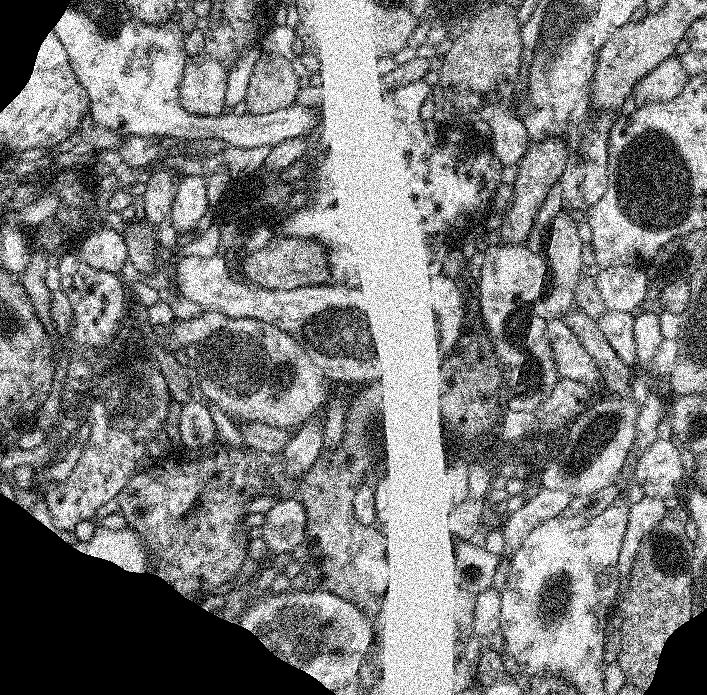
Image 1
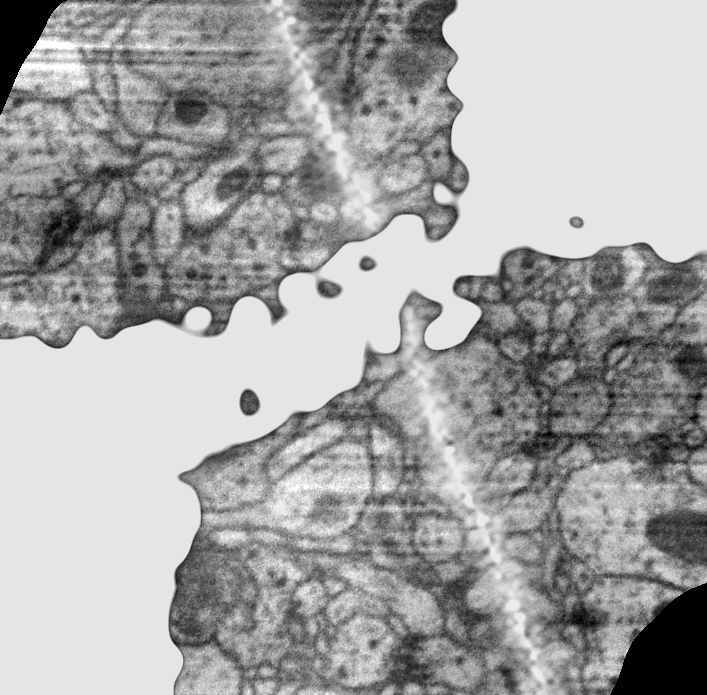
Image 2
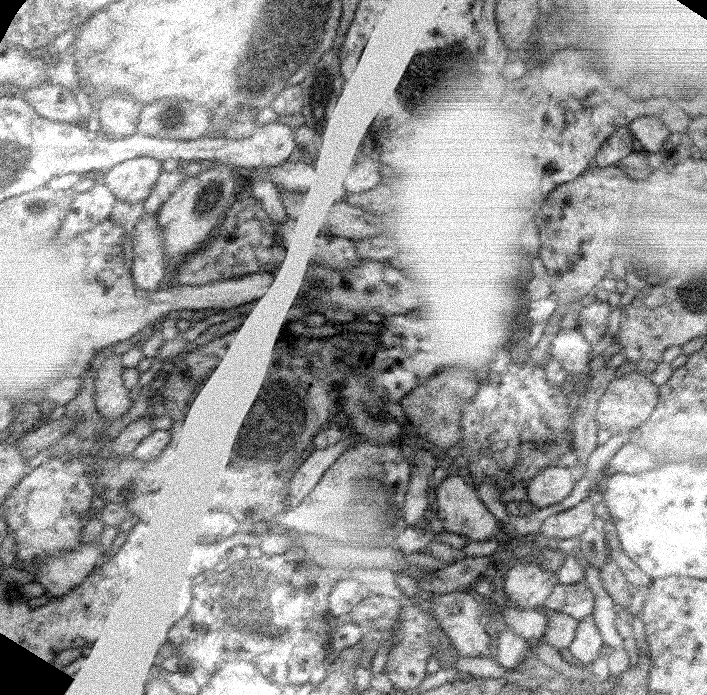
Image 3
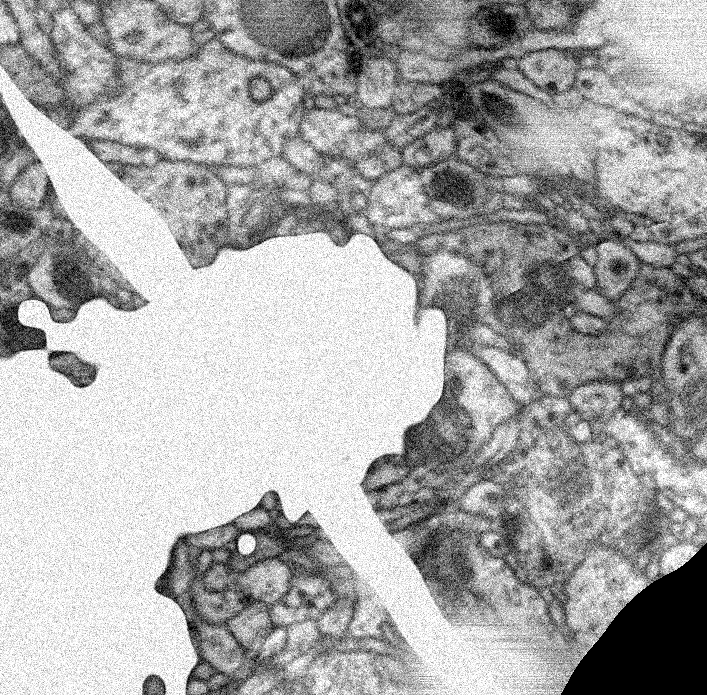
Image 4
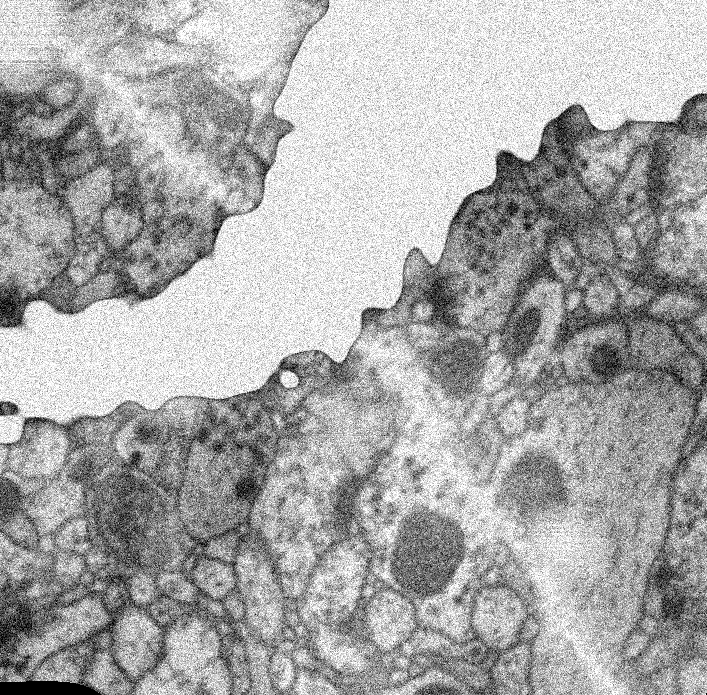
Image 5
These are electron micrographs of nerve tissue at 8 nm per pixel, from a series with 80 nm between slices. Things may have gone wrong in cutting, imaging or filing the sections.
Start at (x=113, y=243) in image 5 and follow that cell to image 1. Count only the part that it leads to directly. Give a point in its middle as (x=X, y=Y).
(x=189, y=206)

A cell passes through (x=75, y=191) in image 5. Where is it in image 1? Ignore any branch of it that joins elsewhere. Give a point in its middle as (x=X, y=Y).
(x=159, y=198)

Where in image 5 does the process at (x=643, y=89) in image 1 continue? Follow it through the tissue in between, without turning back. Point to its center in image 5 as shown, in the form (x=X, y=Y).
(x=390, y=619)

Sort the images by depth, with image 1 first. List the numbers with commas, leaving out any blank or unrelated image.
1, 4, 3, 2, 5

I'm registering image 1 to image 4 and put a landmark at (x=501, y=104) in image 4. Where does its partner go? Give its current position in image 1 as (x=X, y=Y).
(x=620, y=425)

